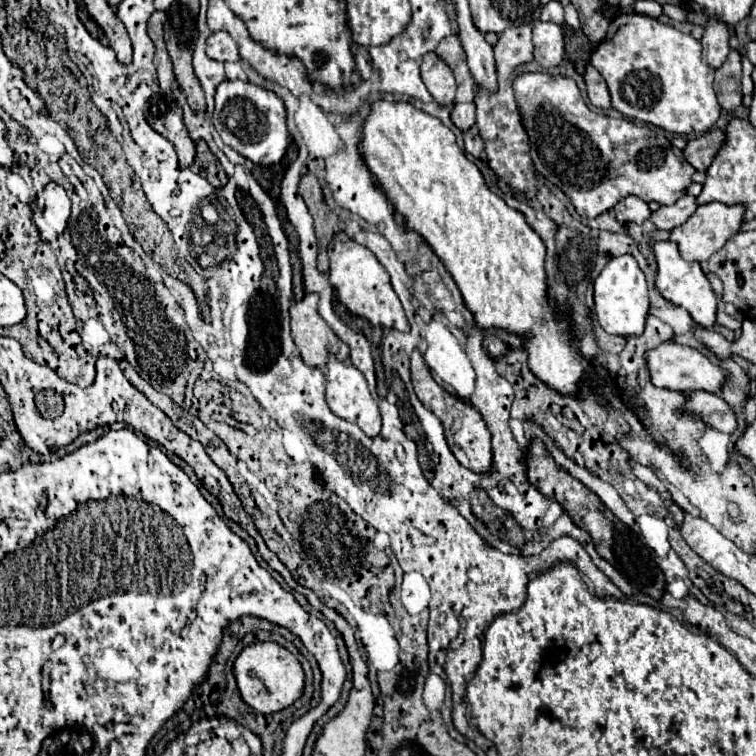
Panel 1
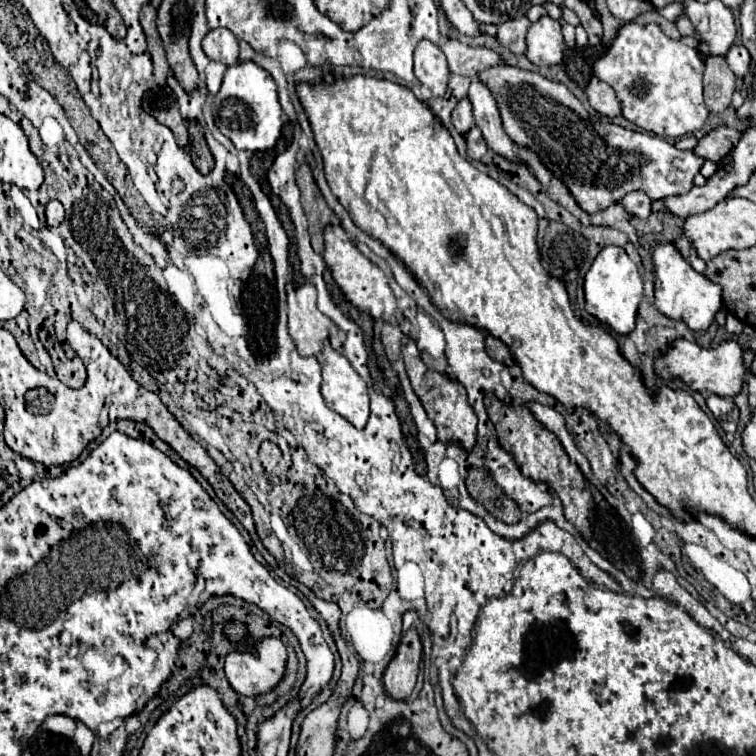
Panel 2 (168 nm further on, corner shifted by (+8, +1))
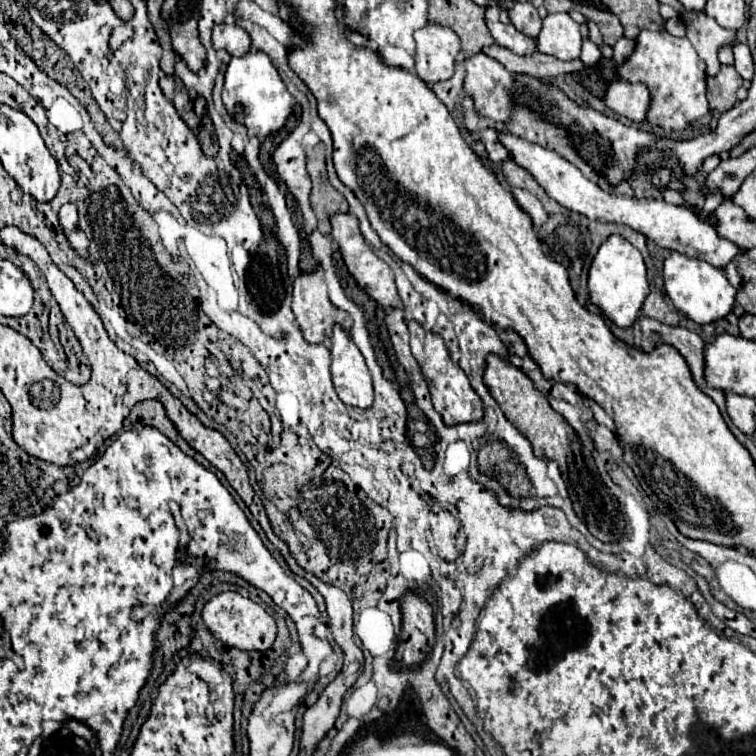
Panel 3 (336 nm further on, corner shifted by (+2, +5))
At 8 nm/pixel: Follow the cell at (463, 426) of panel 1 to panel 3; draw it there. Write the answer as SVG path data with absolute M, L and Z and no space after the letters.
M415 320L409 322L409 334L411 334L411 352L421 366L423 378L427 380L427 386L429 386L429 392L431 392L433 406L441 414L445 426L479 422L483 418L483 402L475 394L475 390L471 388L465 372L451 362L449 352L445 348L445 342L441 340L441 336L433 334L433 332L425 332L423 326L417 324Z

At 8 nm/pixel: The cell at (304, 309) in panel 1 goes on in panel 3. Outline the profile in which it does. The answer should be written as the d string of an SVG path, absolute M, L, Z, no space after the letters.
M321 268L311 274L301 274L293 282L293 288L293 314L309 344L323 344L331 338L335 324L341 324L341 328L349 332L353 320L331 304Z

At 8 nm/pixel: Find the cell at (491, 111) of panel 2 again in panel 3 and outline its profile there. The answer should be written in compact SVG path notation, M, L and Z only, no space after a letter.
M497 130L499 142L509 150L509 156L523 166L525 170L529 170L533 174L533 178L537 178L537 182L543 186L543 190L557 200L561 206L579 212L591 220L603 220L603 222L621 222L631 226L637 232L643 232L647 238L655 240L661 248L669 248L669 250L677 250L685 256L691 258L699 258L709 262L715 268L725 268L727 262L737 256L741 252L741 248L733 246L733 242L719 238L715 228L707 222L701 222L689 208L685 206L675 206L675 204L667 204L665 200L637 200L637 198L627 198L627 196L613 196L613 194L605 194L597 184L589 182L579 168L575 168L573 164L569 164L567 160L563 160L559 154L555 154L553 150L547 150L539 144L527 142L525 138L519 138L511 132L505 130Z

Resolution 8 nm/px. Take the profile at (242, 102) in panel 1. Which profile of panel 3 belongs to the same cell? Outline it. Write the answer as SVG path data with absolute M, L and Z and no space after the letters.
M251 50L241 58L231 58L225 72L225 86L221 98L231 118L243 124L249 136L255 136L259 140L265 140L269 134L281 130L293 108L293 96L287 92L269 56L261 50Z

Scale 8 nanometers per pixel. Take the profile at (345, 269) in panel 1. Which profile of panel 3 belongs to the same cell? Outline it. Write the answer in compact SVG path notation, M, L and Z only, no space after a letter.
M333 214L331 216L331 236L333 240L337 242L339 246L339 252L343 254L343 260L345 260L345 266L349 270L349 274L357 280L359 288L363 292L367 292L373 300L377 300L383 308L403 308L403 302L397 294L397 288L395 288L395 280L393 280L393 270L373 254L373 250L365 244L363 236L361 236L361 230L359 230L359 222L353 214Z

